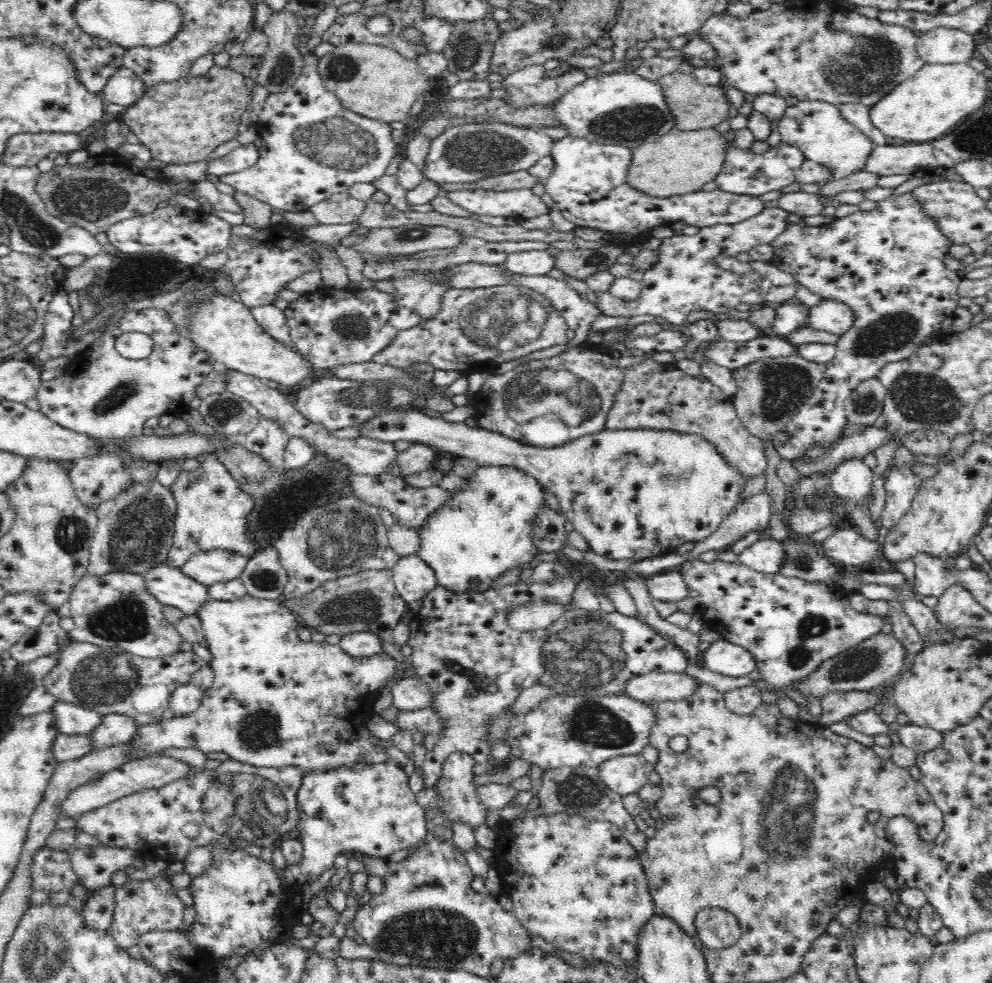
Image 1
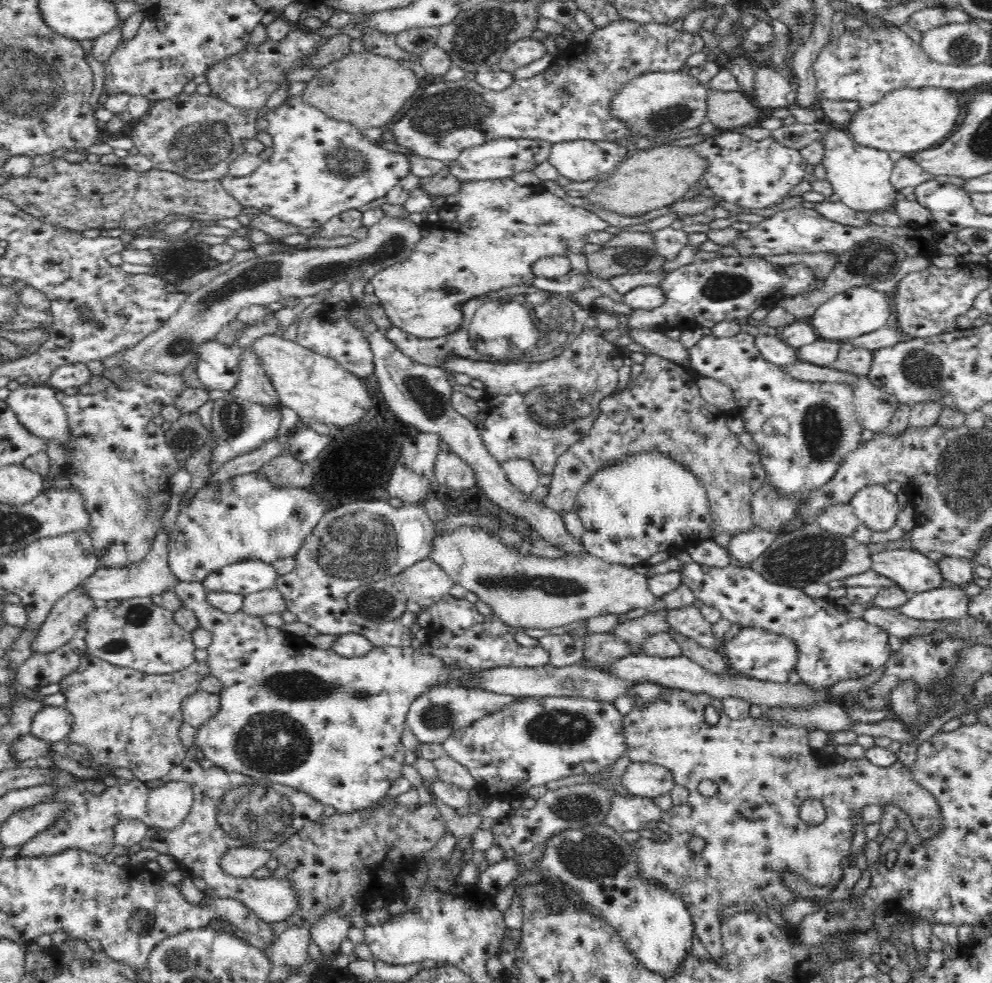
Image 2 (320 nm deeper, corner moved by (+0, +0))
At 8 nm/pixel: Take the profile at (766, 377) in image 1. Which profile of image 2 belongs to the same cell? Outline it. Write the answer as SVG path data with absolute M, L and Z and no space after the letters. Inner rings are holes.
M841 344L836 362L832 362L828 369L846 372L858 376L869 374L873 362L874 352L851 344Z

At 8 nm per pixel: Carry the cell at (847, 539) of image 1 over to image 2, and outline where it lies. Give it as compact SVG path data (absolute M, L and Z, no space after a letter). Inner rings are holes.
M886 547L871 553L869 560L874 572L897 582L902 590L922 592L944 582L936 562L908 547Z

